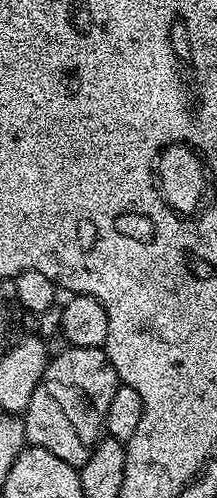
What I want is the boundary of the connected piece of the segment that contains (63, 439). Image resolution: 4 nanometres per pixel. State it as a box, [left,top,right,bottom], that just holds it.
[23,345,118,469]

